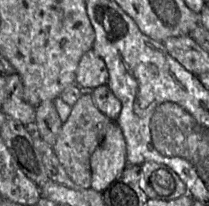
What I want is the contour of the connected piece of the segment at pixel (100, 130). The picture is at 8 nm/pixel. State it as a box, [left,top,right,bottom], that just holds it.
[52,91,112,189]

